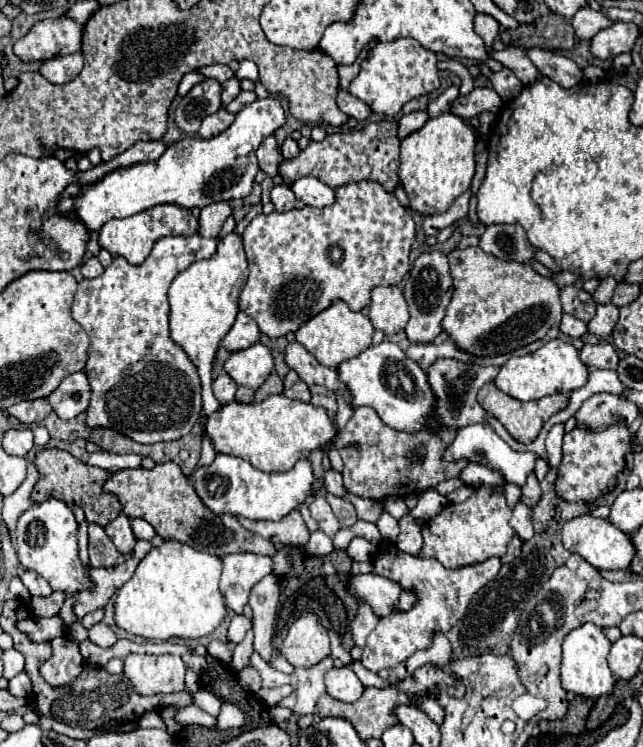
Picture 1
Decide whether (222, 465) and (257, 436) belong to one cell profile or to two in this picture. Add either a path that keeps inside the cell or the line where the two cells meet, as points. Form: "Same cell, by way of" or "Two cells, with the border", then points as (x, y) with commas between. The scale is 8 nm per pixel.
Two cells, with the border (218, 453), (243, 458), (243, 460), (252, 464), (257, 470), (262, 470), (263, 472), (286, 472), (291, 470), (299, 460), (309, 459)

